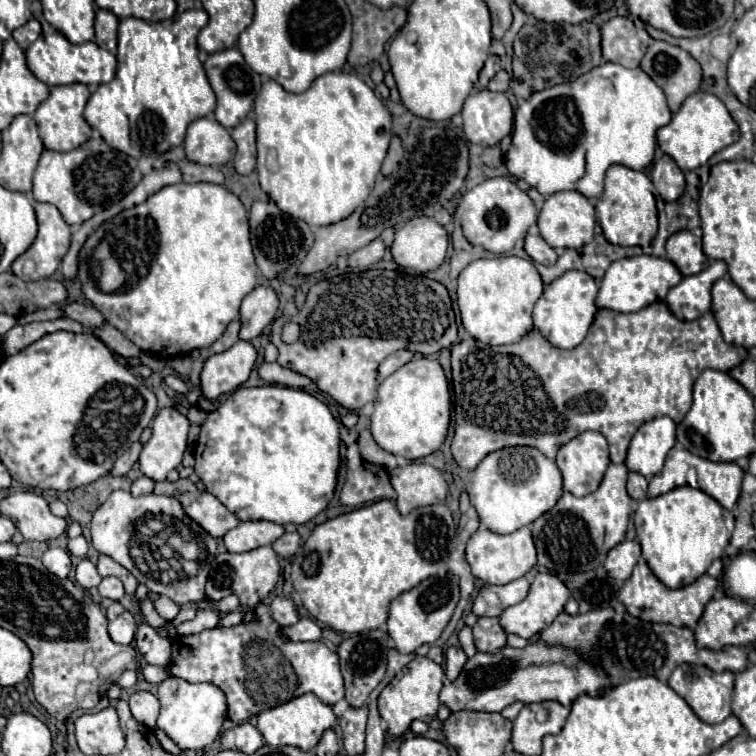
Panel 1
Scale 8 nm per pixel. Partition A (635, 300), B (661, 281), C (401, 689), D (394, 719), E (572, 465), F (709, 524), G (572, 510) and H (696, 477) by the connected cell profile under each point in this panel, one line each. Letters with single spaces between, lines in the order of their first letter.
A B
C D
E
F
G
H

